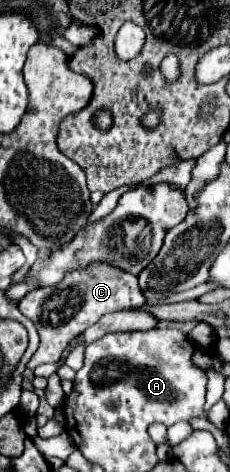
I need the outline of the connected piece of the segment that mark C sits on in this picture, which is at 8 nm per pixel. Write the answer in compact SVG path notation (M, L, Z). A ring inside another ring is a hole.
M90 265L84 271L76 271L66 275L58 285L52 287L40 287L36 291L30 291L20 301L20 311L30 317L40 333L40 347L32 355L28 367L38 367L42 363L56 363L60 359L60 353L66 349L66 345L80 335L84 329L94 325L102 315L142 307L144 305L144 293L140 293L138 277L132 273L124 273L122 269L116 269L112 265ZM62 305L72 305L72 315L64 311Z

